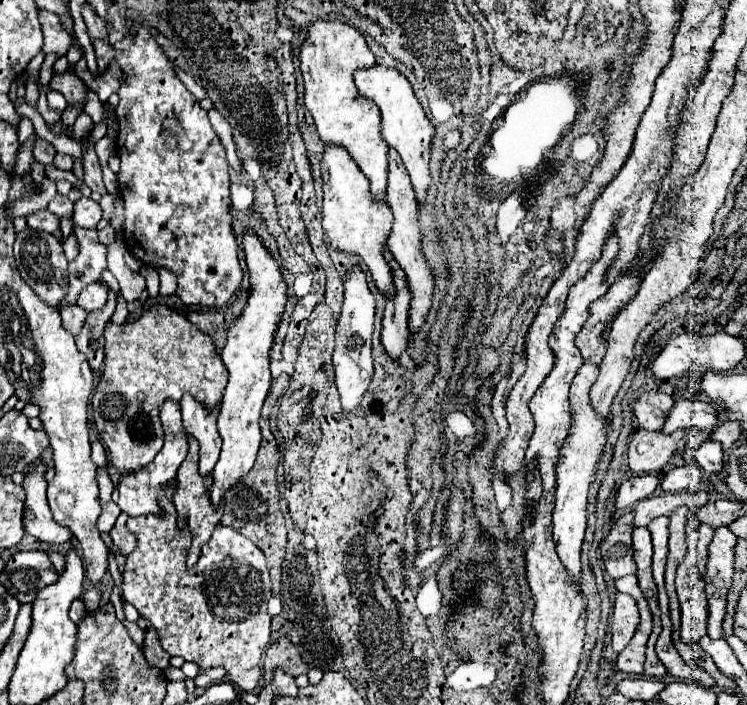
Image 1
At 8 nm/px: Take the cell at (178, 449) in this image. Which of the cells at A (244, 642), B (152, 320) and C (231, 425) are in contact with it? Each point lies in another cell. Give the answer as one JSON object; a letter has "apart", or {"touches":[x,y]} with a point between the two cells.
{"A":{"touches":[159,504]},"B":{"touches":[163,437]},"C":"apart"}

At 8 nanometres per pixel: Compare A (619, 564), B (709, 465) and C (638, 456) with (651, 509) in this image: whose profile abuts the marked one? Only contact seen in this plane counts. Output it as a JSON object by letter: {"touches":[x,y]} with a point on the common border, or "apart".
{"A":{"touches":[633,518]},"B":"apart","C":"apart"}

